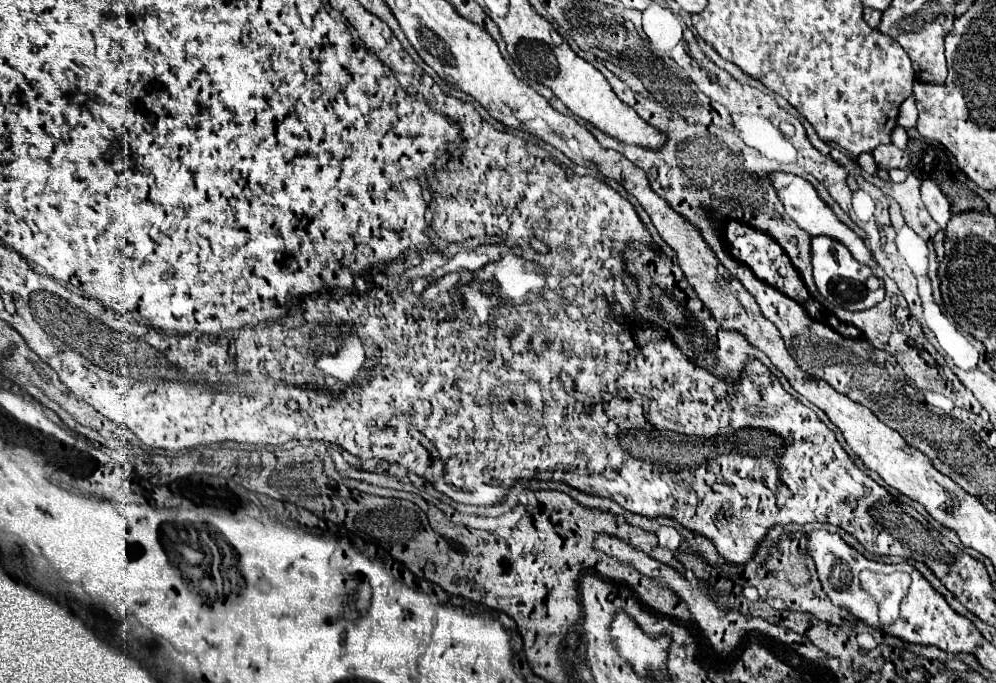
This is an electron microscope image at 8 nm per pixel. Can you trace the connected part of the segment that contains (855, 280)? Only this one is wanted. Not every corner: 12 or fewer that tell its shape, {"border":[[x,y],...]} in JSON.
{"border":[[811,238],[819,294],[847,310],[881,302],[885,288],[837,240]]}

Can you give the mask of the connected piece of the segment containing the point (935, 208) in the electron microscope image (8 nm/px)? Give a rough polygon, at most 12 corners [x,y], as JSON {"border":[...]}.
{"border":[[933,180],[921,182],[921,198],[945,228],[949,200]]}

